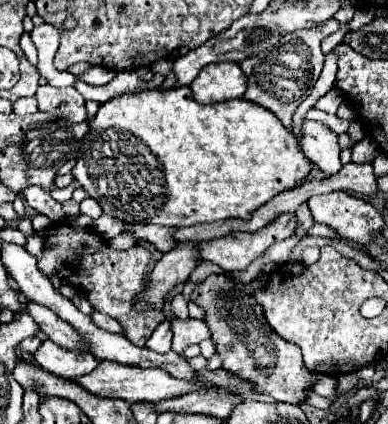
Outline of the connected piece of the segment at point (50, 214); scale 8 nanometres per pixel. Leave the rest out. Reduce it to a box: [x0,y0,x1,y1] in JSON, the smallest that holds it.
[23,186,65,224]

